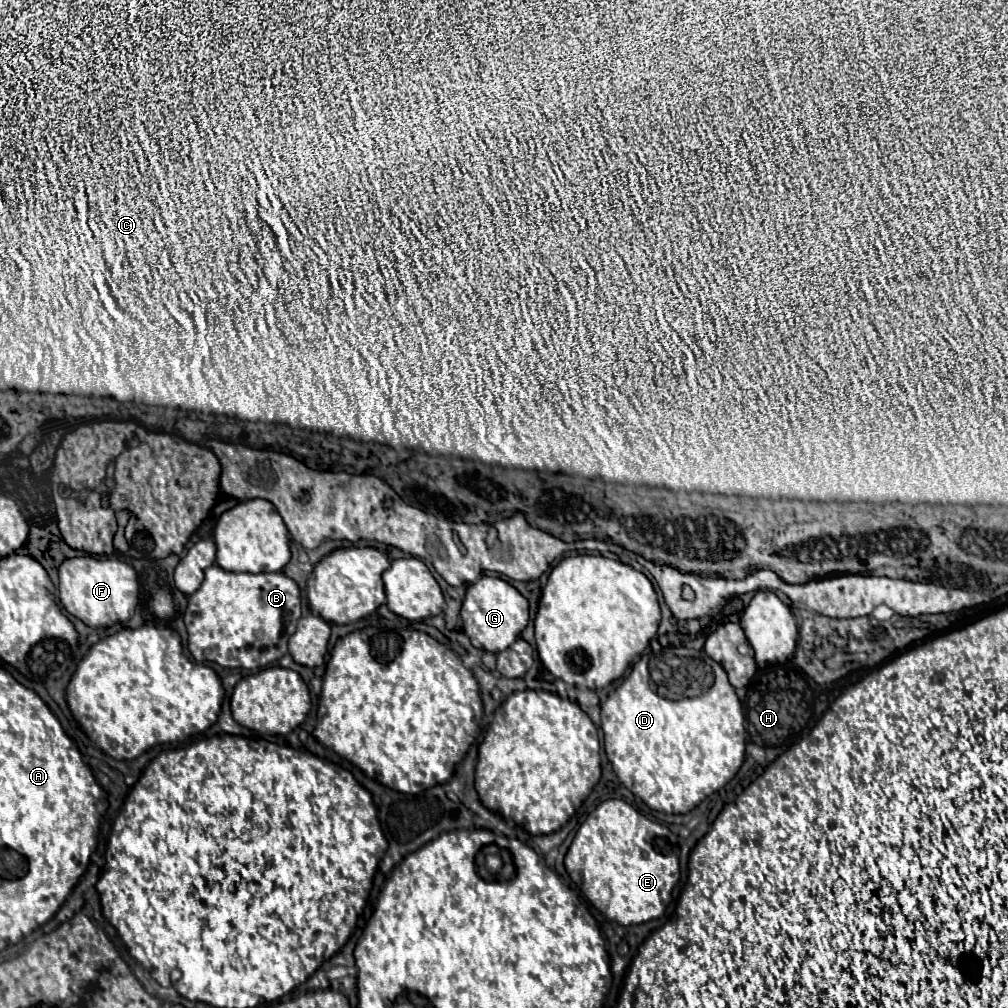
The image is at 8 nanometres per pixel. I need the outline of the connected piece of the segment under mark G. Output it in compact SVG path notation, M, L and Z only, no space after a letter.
M484 574L478 582L468 586L460 618L464 624L464 632L470 636L474 648L484 648L486 652L498 654L506 650L526 628L530 620L528 600L506 580L499 576Z

